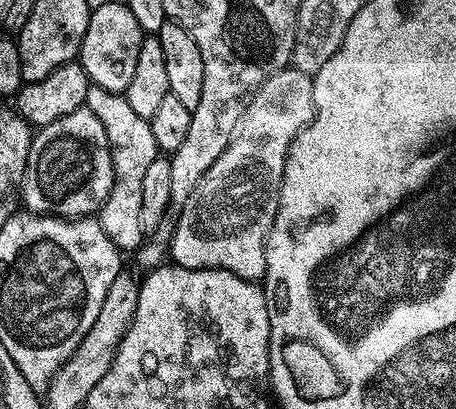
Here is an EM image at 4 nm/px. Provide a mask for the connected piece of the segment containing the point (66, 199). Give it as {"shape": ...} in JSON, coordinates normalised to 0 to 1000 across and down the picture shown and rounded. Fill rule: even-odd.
{"shape":[[[189,259],[92,306],[68,335],[59,425],[46,452],[57,516],[140,533],[200,533],[248,465],[248,386],[221,289]]]}

